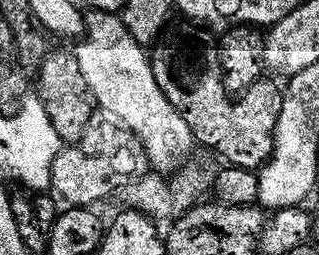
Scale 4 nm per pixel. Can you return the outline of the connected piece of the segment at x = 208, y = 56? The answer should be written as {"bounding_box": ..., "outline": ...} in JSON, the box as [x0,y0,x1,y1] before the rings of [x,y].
{"bounding_box":[148,29,283,171],"outline":[[[190,29],[176,30],[170,38],[167,36],[165,39],[159,40],[149,50],[148,56],[152,67],[152,75],[164,91],[168,103],[172,103],[172,107],[176,107],[180,119],[184,119],[184,123],[188,123],[195,142],[199,146],[207,145],[208,148],[219,153],[226,165],[235,165],[241,169],[258,171],[273,151],[273,133],[276,131],[276,123],[280,114],[283,90],[277,80],[274,80],[274,82],[263,79],[252,83],[252,87],[248,87],[243,93],[233,97],[226,90],[222,78],[215,38],[209,32]]]}

